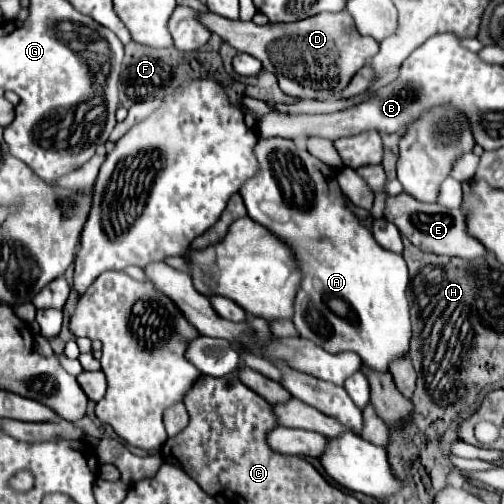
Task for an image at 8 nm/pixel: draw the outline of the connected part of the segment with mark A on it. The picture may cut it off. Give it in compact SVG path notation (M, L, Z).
M282 137L260 139L256 145L256 157L260 173L240 187L240 195L248 209L248 217L268 227L274 235L280 235L290 243L298 257L304 279L294 301L292 321L300 337L310 339L328 353L354 351L368 369L388 373L392 361L410 353L412 339L410 305L406 299L408 269L404 257L382 249L370 231L362 227L358 217L346 207L338 189L336 169L312 157L306 149L298 149L294 141Z

